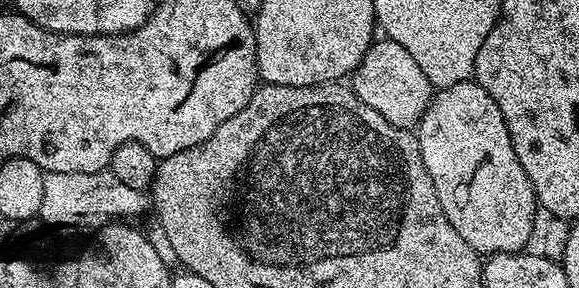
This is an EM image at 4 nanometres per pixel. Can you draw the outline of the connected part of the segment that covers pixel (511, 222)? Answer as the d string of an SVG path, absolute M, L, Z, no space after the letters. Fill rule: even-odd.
M475 79L438 89L417 125L419 153L453 230L480 254L521 252L536 235L535 191L511 145L497 102Z

